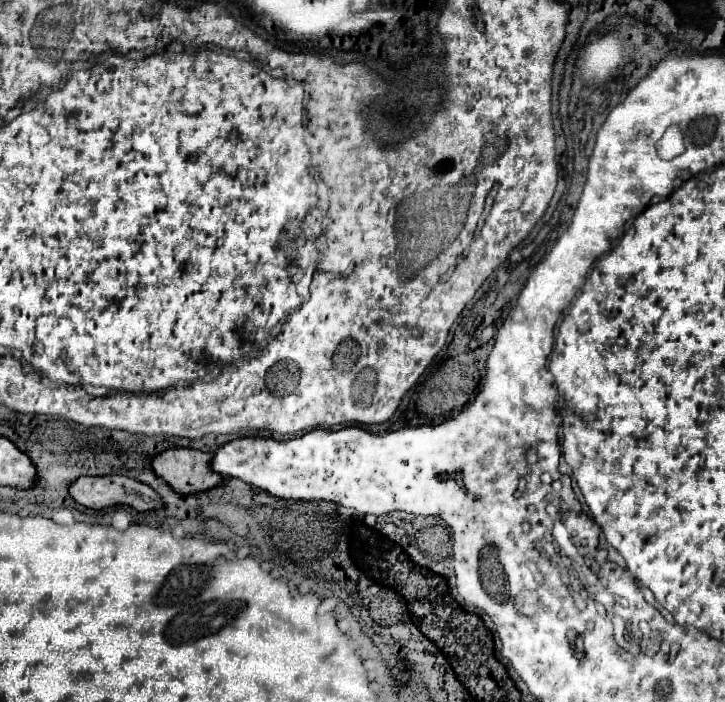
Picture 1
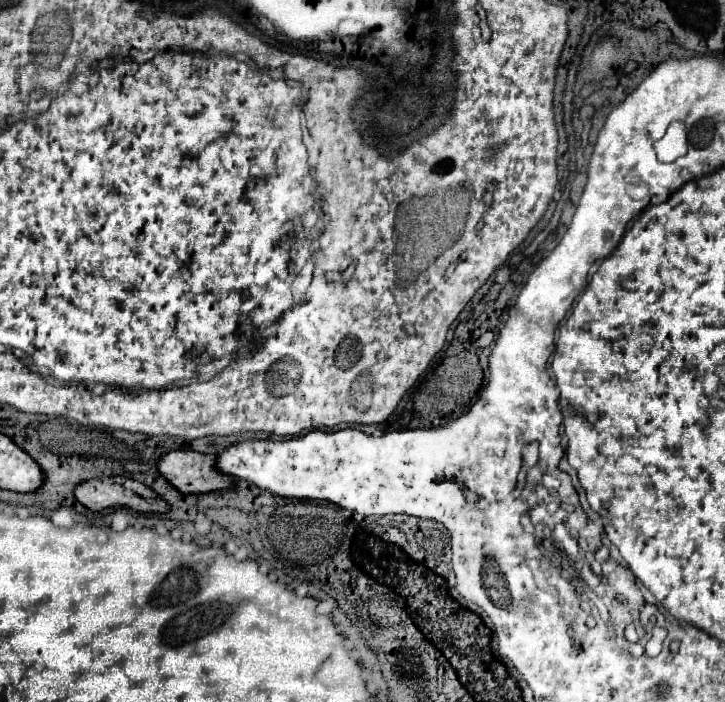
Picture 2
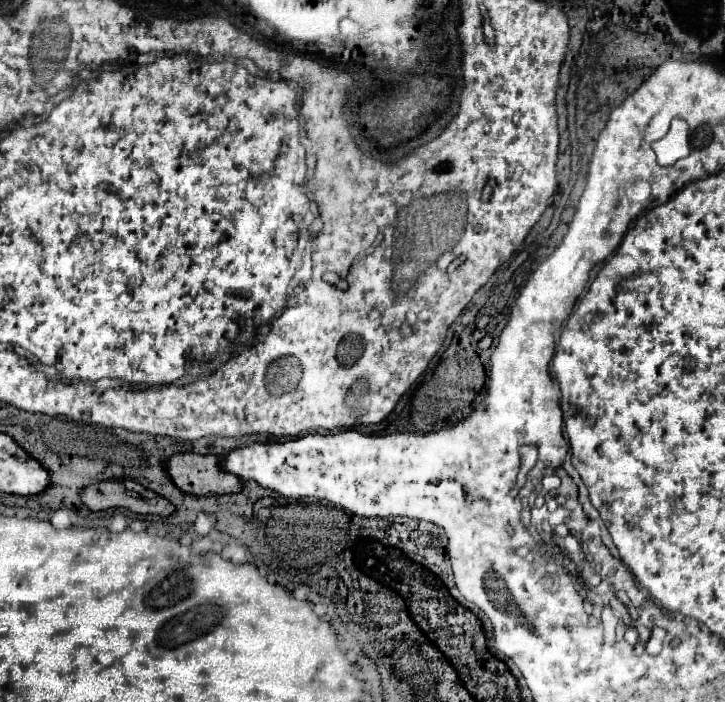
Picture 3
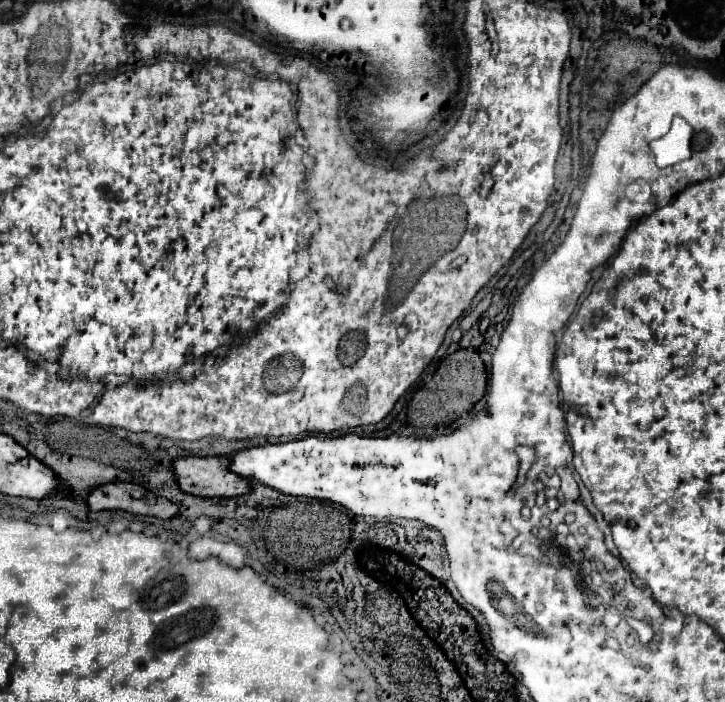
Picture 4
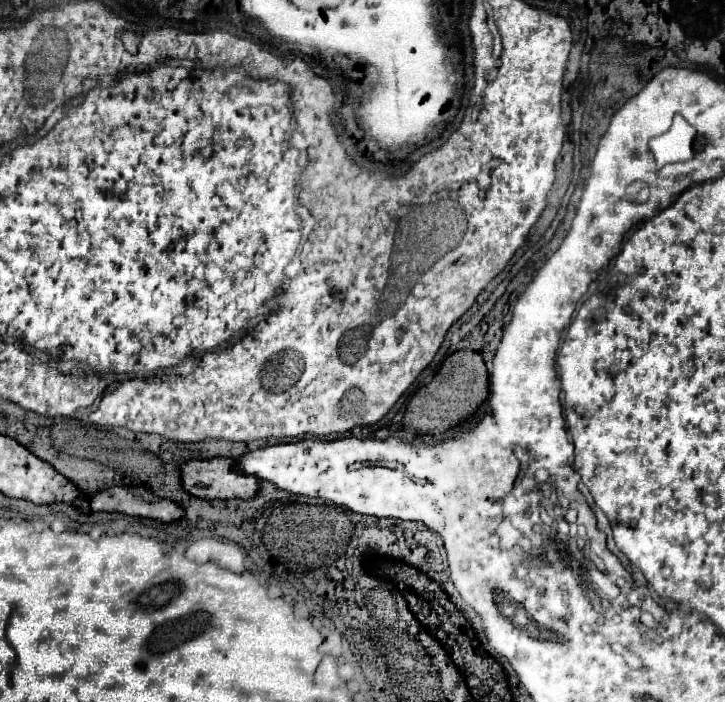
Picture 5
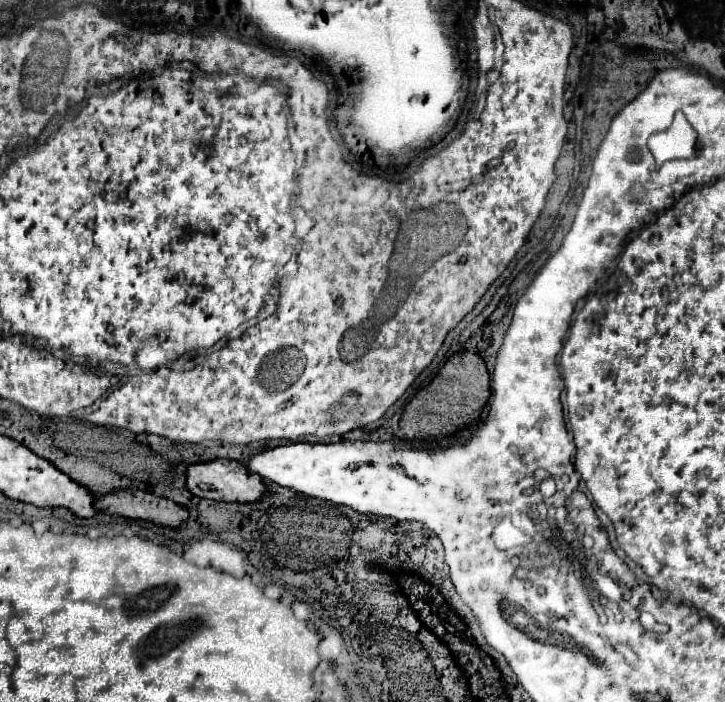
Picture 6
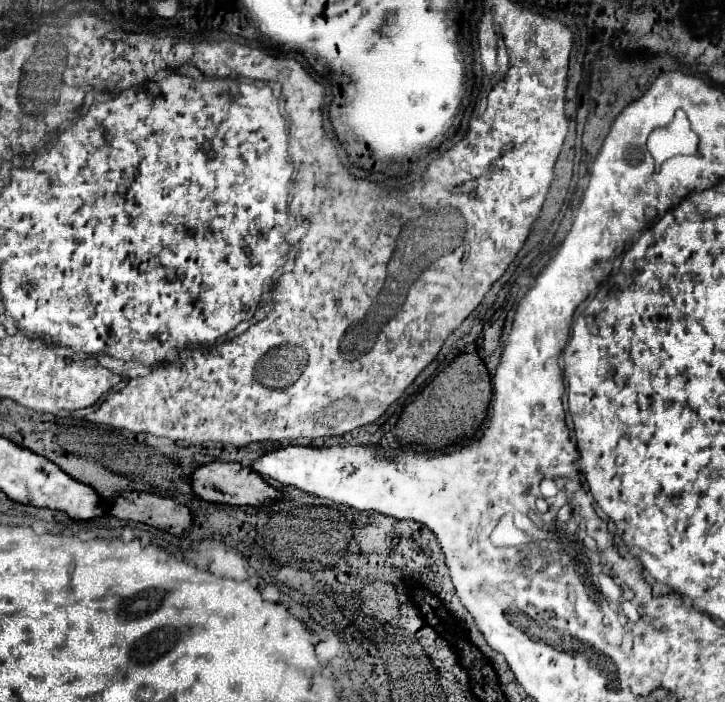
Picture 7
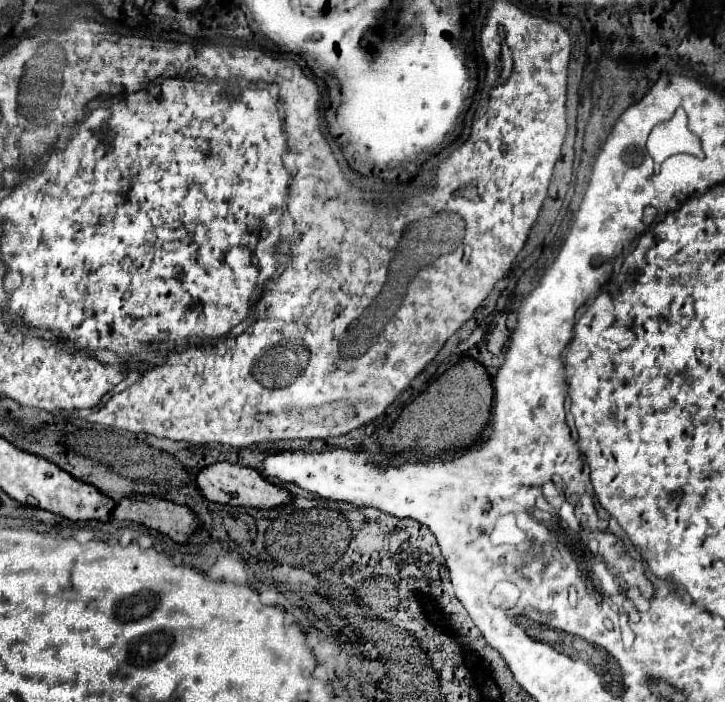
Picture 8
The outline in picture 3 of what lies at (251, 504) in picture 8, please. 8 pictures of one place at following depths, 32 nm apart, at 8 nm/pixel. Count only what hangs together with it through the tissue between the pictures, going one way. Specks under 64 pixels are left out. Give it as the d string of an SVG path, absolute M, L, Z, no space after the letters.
M176 454L168 460L168 474L174 484L194 496L236 494L242 490L242 480L222 466L222 456Z

